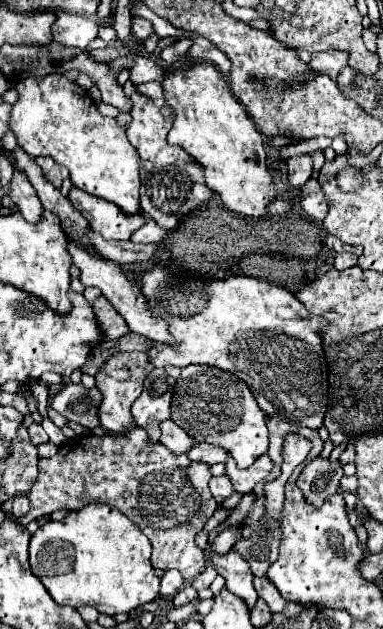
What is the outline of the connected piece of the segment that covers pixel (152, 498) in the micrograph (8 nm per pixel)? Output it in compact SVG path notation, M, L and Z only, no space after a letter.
M131 427L125 435L103 435L103 437L81 435L81 437L65 441L59 447L57 455L49 459L39 459L39 477L37 477L37 483L33 483L29 491L31 511L19 521L21 525L27 525L29 521L41 515L51 515L57 509L75 511L87 503L105 503L105 505L117 507L149 537L153 545L151 565L163 571L177 569L183 575L183 579L191 583L205 569L205 555L197 547L195 537L203 531L207 519L219 507L207 489L209 479L211 479L209 465L189 461L187 455L173 455L161 443L147 445L147 433L143 429Z

